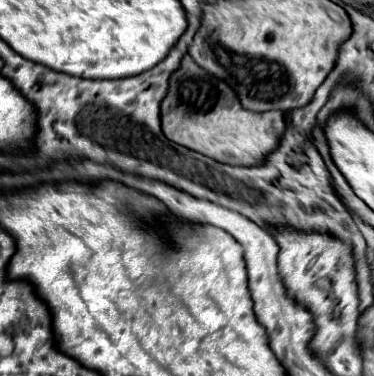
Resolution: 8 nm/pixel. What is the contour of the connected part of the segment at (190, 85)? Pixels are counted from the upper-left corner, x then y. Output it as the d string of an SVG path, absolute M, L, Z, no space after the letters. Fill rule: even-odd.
M184 55L180 67L172 73L168 93L160 107L164 135L188 149L204 153L228 165L256 165L272 153L286 129L284 113L252 113L244 109L236 93L218 77L200 69L192 57Z

